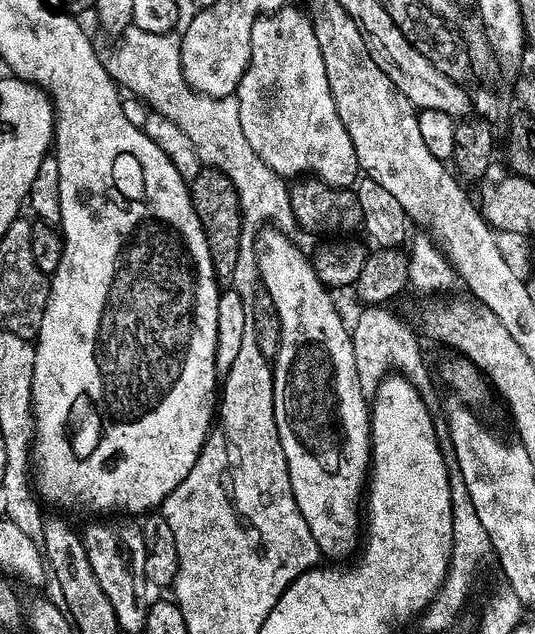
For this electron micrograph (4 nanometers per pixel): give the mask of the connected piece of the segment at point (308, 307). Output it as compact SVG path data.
M271 230L266 236L267 233L262 237L261 251L258 253L258 275L261 280L263 278L263 284L275 303L273 311L281 326L279 354L273 361L275 421L281 450L287 459L295 506L307 523L308 532L311 532L324 557L339 556L349 551L355 540L355 532L347 523L355 516L355 503L358 500L360 503L365 488L365 473L371 461L373 445L369 435L369 400L363 397L365 388L359 383L352 333L348 326L343 325L331 301L332 293L318 280L312 261L306 260L280 231Z

